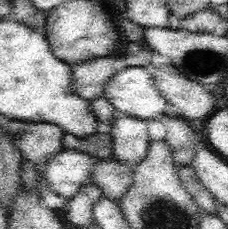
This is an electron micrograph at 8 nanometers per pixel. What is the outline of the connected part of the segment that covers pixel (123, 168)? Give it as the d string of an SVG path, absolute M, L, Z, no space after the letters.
M97 162L93 168L91 184L103 190L103 198L109 200L121 200L123 194L131 188L135 180L135 168L133 164L125 162Z

